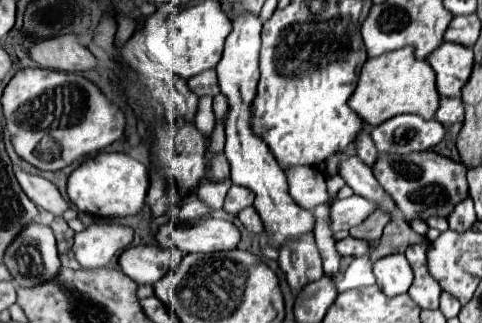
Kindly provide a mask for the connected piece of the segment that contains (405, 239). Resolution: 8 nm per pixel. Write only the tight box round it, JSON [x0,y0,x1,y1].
[372,215,426,261]

